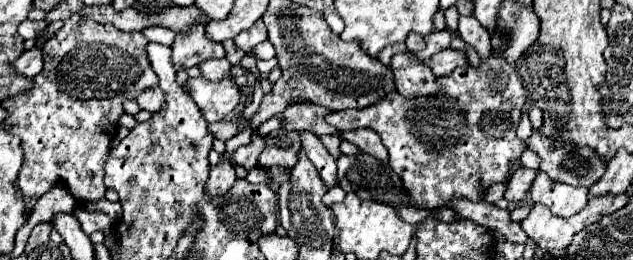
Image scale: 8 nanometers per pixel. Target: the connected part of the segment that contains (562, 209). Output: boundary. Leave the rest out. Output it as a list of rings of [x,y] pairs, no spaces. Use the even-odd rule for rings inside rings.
[[[540,171],[530,187],[530,199],[546,205],[556,217],[572,217],[584,209],[588,201],[588,189],[556,183]]]

